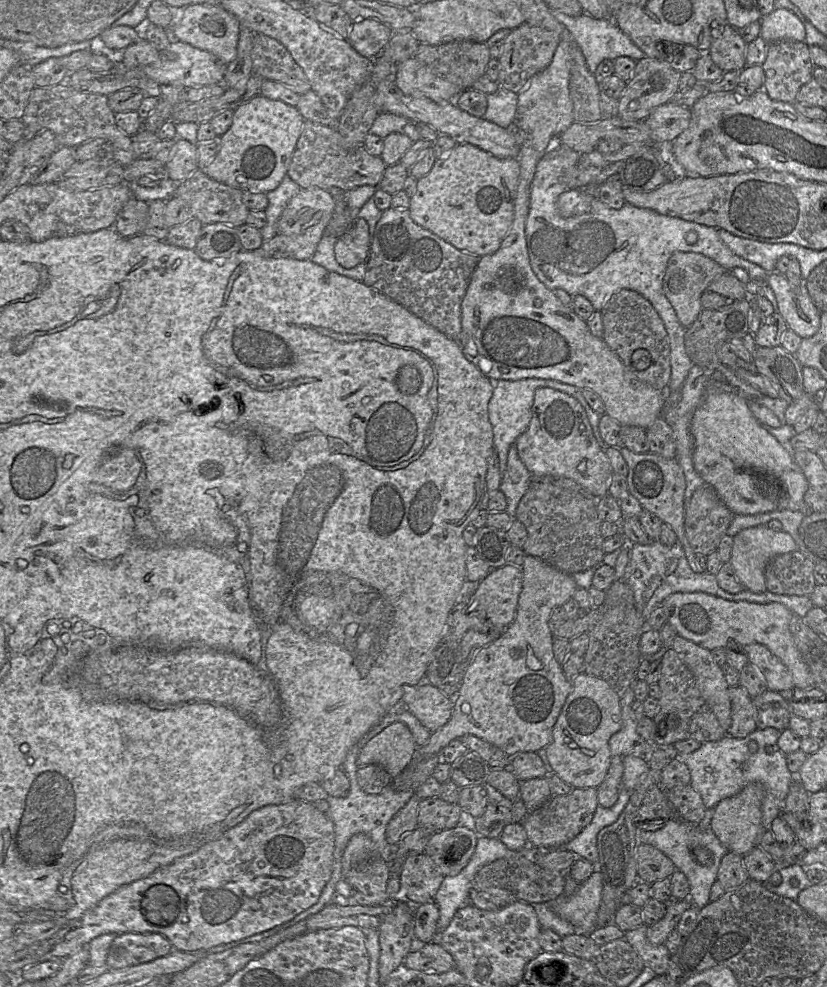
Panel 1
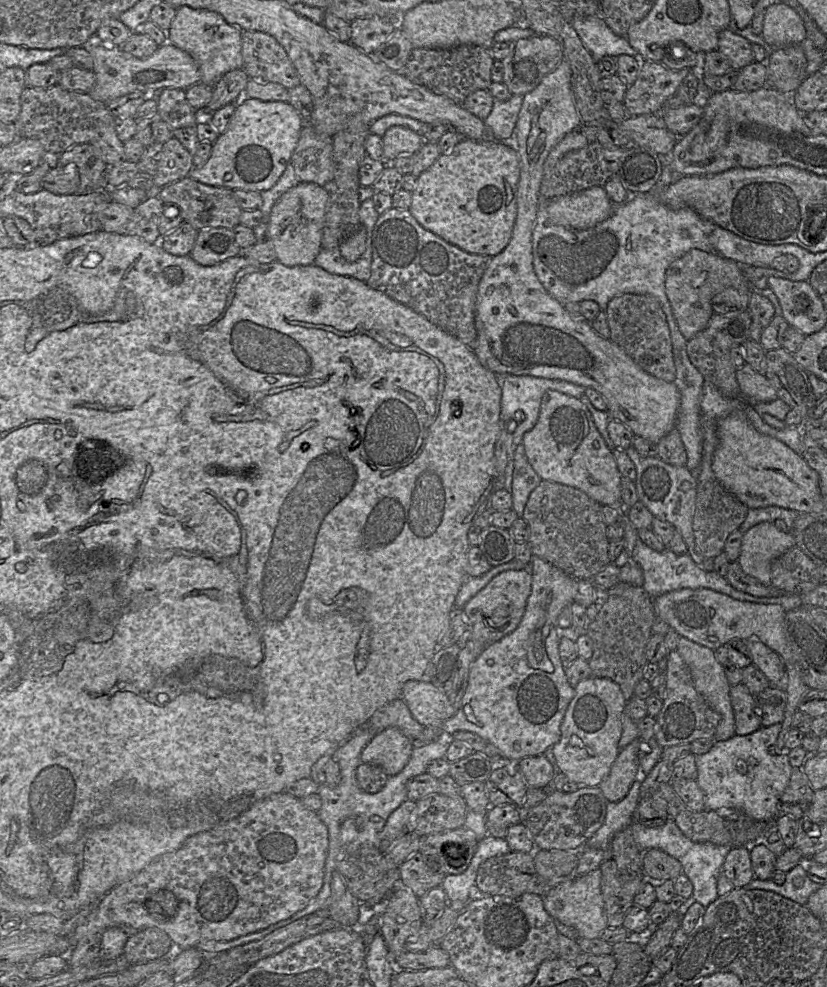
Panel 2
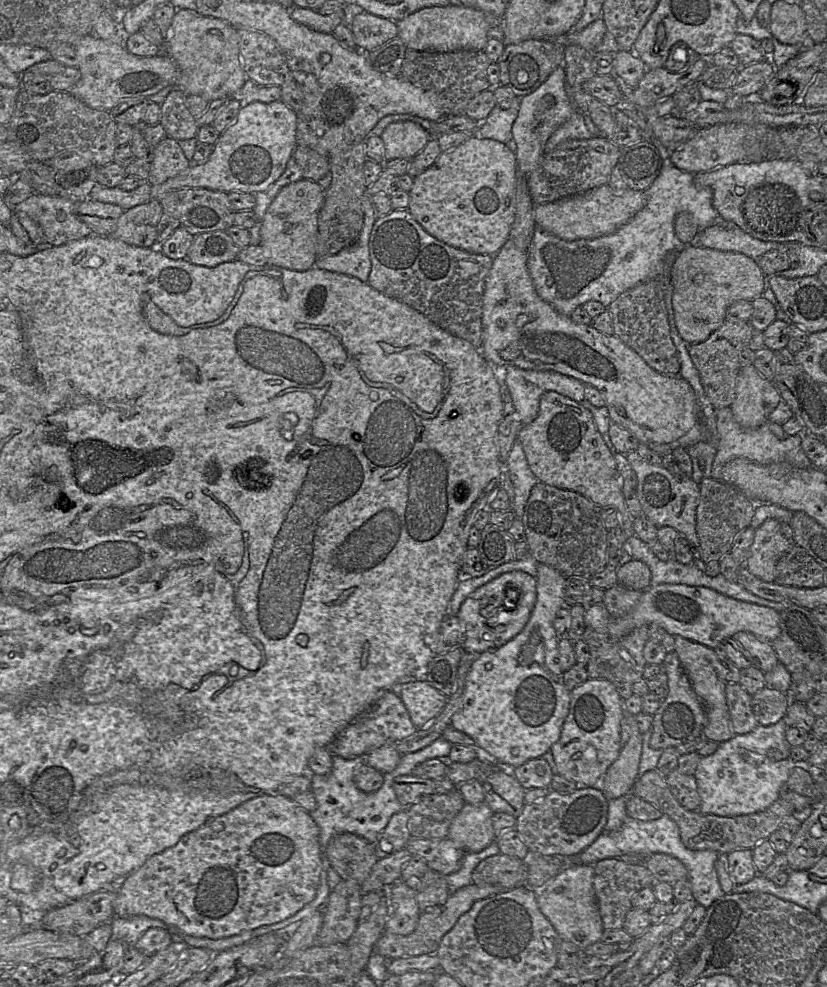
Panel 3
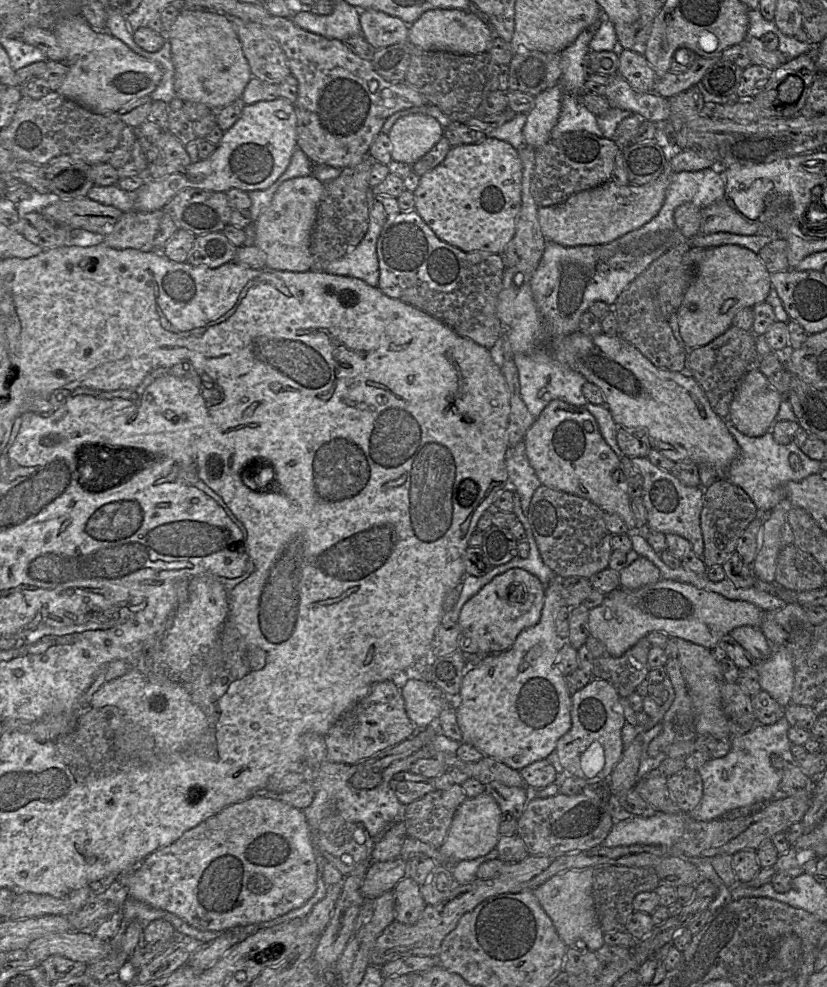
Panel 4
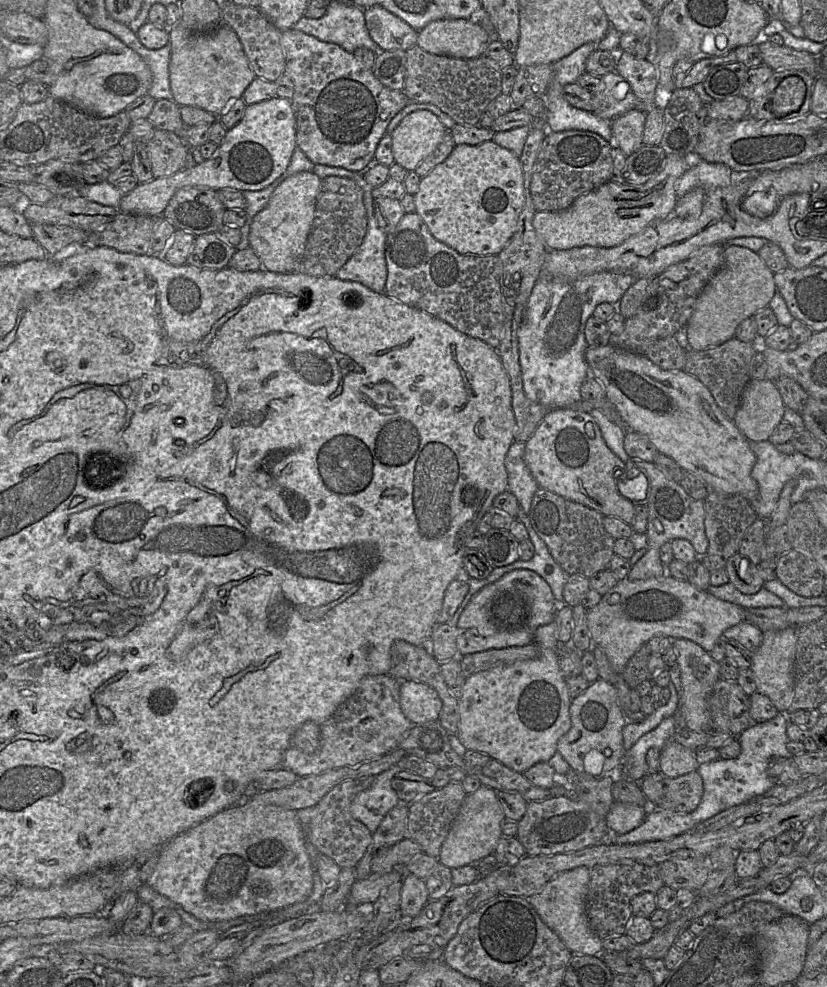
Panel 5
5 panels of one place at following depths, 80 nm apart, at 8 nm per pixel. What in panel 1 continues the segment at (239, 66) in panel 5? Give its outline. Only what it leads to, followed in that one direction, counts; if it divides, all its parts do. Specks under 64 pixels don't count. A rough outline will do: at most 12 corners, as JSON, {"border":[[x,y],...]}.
{"border":[[220,6],[175,11],[173,40],[235,59],[241,25]]}

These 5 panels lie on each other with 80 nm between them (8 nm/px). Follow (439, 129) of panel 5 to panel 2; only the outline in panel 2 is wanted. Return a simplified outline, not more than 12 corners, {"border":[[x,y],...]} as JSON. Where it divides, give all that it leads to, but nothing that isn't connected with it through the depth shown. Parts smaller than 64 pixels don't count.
{"border":[[391,126],[382,136],[383,160],[416,154],[421,135]]}

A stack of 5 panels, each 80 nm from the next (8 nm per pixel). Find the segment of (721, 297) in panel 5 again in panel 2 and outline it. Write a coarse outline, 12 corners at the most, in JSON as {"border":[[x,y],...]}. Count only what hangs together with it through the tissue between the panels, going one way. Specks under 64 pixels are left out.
{"border":[[691,249],[668,266],[665,293],[690,340],[729,287],[754,291],[741,266]]}

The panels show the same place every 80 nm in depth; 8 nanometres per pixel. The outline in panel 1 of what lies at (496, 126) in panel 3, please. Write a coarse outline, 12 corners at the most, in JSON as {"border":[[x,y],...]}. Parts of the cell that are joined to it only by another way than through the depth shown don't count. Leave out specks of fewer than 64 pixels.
{"border":[[499,87],[487,94],[483,118],[513,129],[517,93]]}

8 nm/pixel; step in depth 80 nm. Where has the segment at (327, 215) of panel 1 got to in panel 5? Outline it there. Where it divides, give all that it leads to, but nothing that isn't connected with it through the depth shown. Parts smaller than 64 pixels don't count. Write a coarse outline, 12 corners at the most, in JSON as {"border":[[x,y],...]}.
{"border":[[289,176],[255,215],[262,269],[299,273],[321,179]]}

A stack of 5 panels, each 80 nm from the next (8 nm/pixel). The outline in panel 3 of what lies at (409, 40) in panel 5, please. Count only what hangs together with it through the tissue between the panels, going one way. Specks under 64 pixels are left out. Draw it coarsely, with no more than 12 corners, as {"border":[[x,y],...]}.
{"border":[[355,11],[357,49],[370,52],[398,36],[396,21]]}

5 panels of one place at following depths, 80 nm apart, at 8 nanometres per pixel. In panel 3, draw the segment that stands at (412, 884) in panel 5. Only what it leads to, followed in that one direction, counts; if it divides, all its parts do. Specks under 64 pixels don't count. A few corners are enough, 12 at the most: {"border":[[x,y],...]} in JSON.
{"border":[[402,881],[387,890],[386,932],[405,936],[421,914],[417,893]]}

